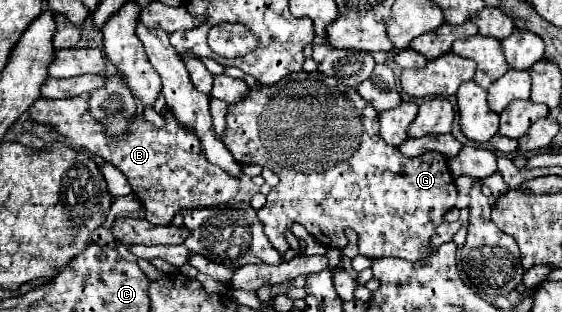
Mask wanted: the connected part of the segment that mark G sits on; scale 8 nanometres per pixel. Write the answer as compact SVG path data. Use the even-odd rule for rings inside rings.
M318 70L316 72L300 72L300 74L290 74L286 78L282 78L278 84L274 86L262 86L262 88L252 88L250 94L238 102L238 104L232 104L228 106L228 116L226 116L226 130L224 130L224 138L222 138L224 146L232 152L232 156L240 162L240 164L260 164L260 166L266 166L270 168L272 172L276 172L280 176L280 182L270 190L270 194L266 196L266 204L258 210L258 218L260 222L264 224L264 232L268 236L268 240L272 242L272 246L284 254L286 250L290 250L290 244L286 240L286 232L292 228L292 224L302 224L308 234L320 242L322 246L326 248L338 248L342 250L346 244L348 244L348 238L344 236L344 228L350 226L356 230L358 234L358 248L360 248L360 254L366 256L366 258L386 258L386 256L394 256L394 258L406 258L406 260L424 260L430 250L432 250L432 244L430 244L430 236L432 232L436 230L436 226L440 226L444 222L444 214L454 208L456 204L456 184L454 184L454 178L452 174L448 172L448 164L446 164L446 158L442 154L438 154L436 150L428 150L416 158L404 158L398 148L394 146L388 146L384 140L380 140L380 134L378 134L378 112L372 110L372 106L368 106L368 102L364 102L364 98L360 98L360 94L350 88L350 86L344 86L340 82L336 82L336 78L328 78L324 74L320 74Z

